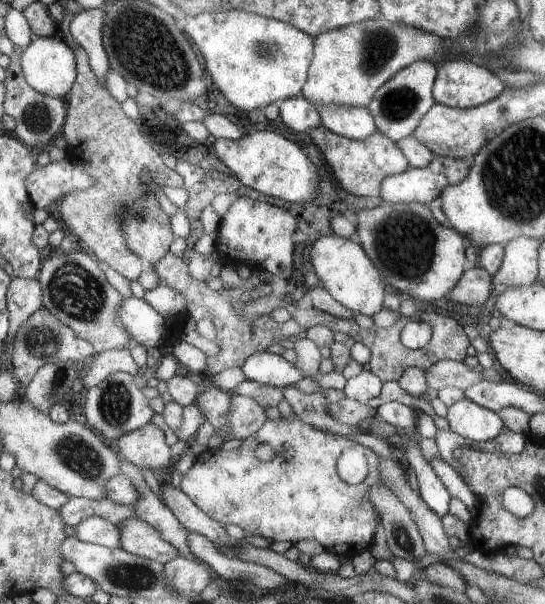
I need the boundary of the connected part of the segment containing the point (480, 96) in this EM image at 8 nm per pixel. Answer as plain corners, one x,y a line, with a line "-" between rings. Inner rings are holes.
450,60
436,68
433,100
451,108
480,106
506,88
497,75
470,62

